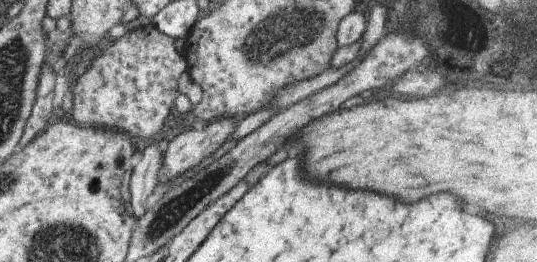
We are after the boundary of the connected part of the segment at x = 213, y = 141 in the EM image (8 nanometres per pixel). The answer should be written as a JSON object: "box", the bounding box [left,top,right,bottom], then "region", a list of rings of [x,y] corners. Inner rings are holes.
{"box":[161,117,235,182],"region":[[[221,117],[214,119],[212,122],[207,122],[207,125],[203,129],[199,129],[199,131],[193,129],[185,131],[169,140],[162,153],[162,167],[167,168],[169,173],[161,182],[171,181],[171,179],[195,167],[202,159],[212,154],[231,135],[235,128],[233,118]]]}

